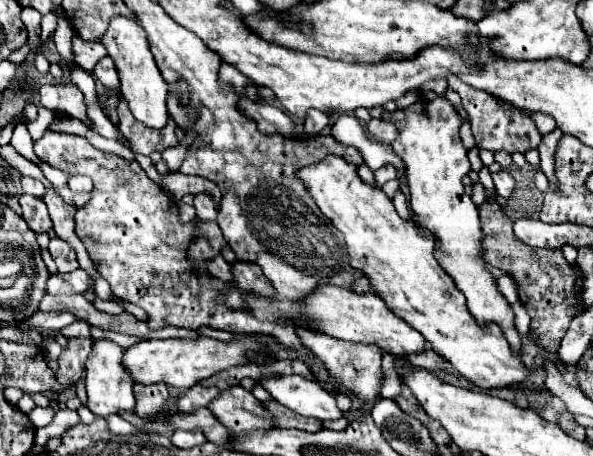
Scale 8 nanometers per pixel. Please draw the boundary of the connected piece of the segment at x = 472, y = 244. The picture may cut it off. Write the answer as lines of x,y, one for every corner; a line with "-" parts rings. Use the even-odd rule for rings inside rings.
438,96
438,98
434,98
434,100
418,100
416,104
412,104
412,106
408,106
408,108
404,108
404,110
396,110
396,112
384,112
382,114
382,120
386,120
386,122
392,122
394,126
396,126
396,130
398,130
398,138
392,142
392,148
394,148
394,152
396,154
402,154
402,158
404,158
404,162
406,162
406,166
408,166
408,188
410,188
410,206
412,206
412,210
414,210
414,214
416,214
416,220
418,220
418,226
424,226
424,228
428,228
430,232
434,232
436,234
436,240
438,240
438,260
440,260
440,264
442,264
442,268
454,278
454,282
456,282
456,286
458,286
458,290
462,290
462,294
466,296
466,300
468,300
468,308
470,308
470,312
474,314
474,318
480,322
480,324
488,324
488,322
496,322
502,330
504,330
504,334
506,334
506,338
508,338
508,342
510,342
510,346
512,346
512,350
514,350
514,354
518,356
520,354
520,334
518,334
518,330
516,330
516,326
514,326
514,312
510,310
510,304
502,298
502,294
498,294
498,290
494,288
494,276
484,268
484,264
486,262
482,262
482,230
480,230
480,220
478,220
478,208
476,208
476,204
472,202
472,198
470,196
466,196
466,192
464,192
464,184
462,184
462,178
470,172
470,162
468,162
468,150
464,148
464,144
462,144
462,140
460,140
460,126
462,126
462,122
464,122
464,118
458,114
458,110
446,100
446,98
442,98
442,96

